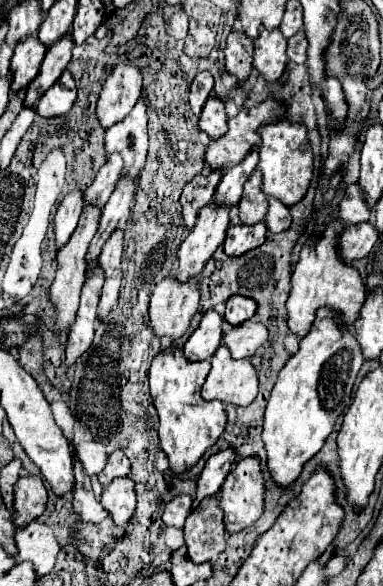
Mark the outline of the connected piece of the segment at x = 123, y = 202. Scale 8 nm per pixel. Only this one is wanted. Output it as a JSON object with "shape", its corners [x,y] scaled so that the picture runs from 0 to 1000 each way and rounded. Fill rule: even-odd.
{"shape":[[[329,300],[313,304],[313,311],[303,314],[303,324],[292,328],[287,341],[266,355],[261,392],[230,423],[230,437],[225,437],[230,447],[245,447],[256,440],[256,433],[261,433],[277,406],[287,403],[287,396],[298,389],[308,389],[308,379],[329,375],[339,369],[339,355],[350,352],[355,324],[360,324],[360,307],[329,307]]]}

